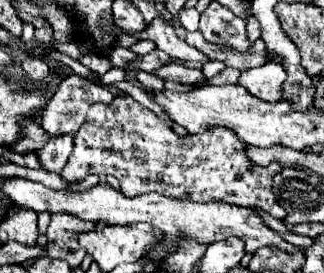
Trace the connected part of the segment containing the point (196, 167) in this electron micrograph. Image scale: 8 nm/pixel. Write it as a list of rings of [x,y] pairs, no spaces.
[[[118,96],[112,104],[92,104],[86,122],[76,132],[74,152],[60,176],[64,182],[74,184],[90,174],[112,174],[128,198],[160,192],[180,200],[256,206],[282,220],[286,212],[272,196],[272,178],[282,166],[278,162],[270,162],[268,166],[252,164],[244,146],[228,128],[208,128],[200,134],[180,136],[130,96]]]

